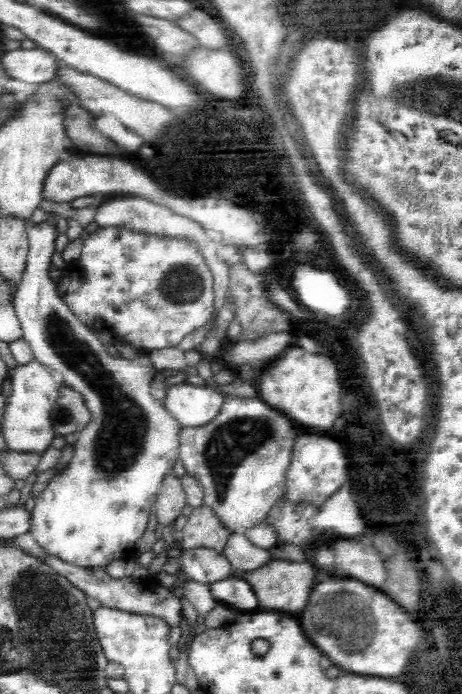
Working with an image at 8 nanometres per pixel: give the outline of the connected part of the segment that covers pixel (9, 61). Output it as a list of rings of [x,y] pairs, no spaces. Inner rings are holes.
[[[36,47],[6,51],[2,53],[1,63],[13,80],[42,85],[55,78],[60,62],[47,50]]]

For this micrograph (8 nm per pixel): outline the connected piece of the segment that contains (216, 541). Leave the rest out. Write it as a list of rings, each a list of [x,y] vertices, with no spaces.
[[[202,504],[187,517],[188,521],[180,532],[180,549],[186,552],[190,548],[211,548],[222,553],[231,532],[221,523],[217,513],[209,505]]]

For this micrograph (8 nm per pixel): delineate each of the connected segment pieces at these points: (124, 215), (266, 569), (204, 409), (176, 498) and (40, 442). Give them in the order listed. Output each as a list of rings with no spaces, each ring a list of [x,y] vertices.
[[[132,196],[129,198],[105,199],[97,208],[95,214],[96,224],[100,228],[114,226],[126,228],[132,232],[144,232],[146,234],[154,234],[162,237],[180,238],[188,242],[196,243],[198,251],[202,253],[204,261],[206,261],[210,272],[213,274],[213,289],[214,289],[214,310],[213,316],[218,316],[220,308],[224,304],[226,292],[229,290],[229,268],[226,263],[218,261],[216,257],[216,245],[204,233],[204,229],[192,219],[180,216],[172,212],[169,208],[160,206],[154,201],[146,200],[145,198]]]
[[[272,560],[256,570],[244,572],[241,579],[245,580],[256,593],[260,610],[280,610],[280,612],[302,612],[309,594],[318,580],[314,580],[314,568],[308,562],[289,562]]]
[[[184,382],[168,386],[162,403],[183,428],[200,428],[218,416],[223,395],[209,386]]]
[[[169,473],[162,482],[155,502],[157,524],[168,526],[174,522],[187,503],[182,482],[174,473]]]
[[[38,361],[18,366],[13,375],[12,392],[6,401],[5,416],[1,434],[5,440],[4,447],[7,450],[38,454],[42,456],[51,447],[56,437],[50,412],[54,409],[55,402],[59,397],[59,388],[62,382]]]

